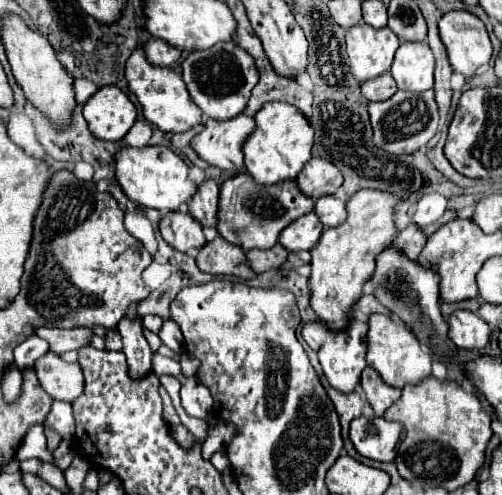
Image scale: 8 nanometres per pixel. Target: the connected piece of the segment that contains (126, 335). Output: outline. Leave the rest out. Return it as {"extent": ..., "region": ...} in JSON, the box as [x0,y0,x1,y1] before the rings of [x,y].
{"extent":[119,318,151,378],"region":[[[123,318],[119,322],[119,332],[123,336],[123,354],[127,356],[129,366],[129,378],[145,378],[151,372],[151,348],[143,336],[143,328],[139,320]]]}

